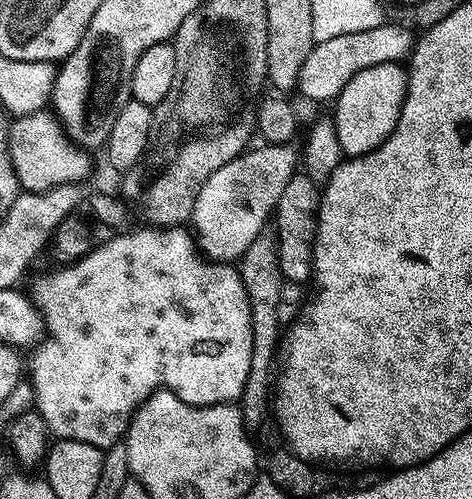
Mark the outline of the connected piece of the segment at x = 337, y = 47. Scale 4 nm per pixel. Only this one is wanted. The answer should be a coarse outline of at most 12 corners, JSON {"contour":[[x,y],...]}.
{"contour":[[384,23],[318,42],[297,82],[334,102],[365,67],[402,62],[412,30]]}

